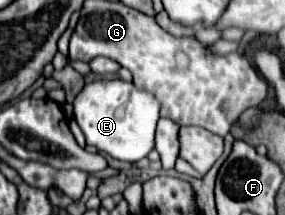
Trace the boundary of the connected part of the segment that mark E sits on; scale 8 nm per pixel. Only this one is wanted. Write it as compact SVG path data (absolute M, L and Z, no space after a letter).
M101 79L85 83L73 101L75 119L87 139L87 145L97 147L121 161L139 161L155 147L155 125L159 119L159 101L147 91L137 89L123 79Z

